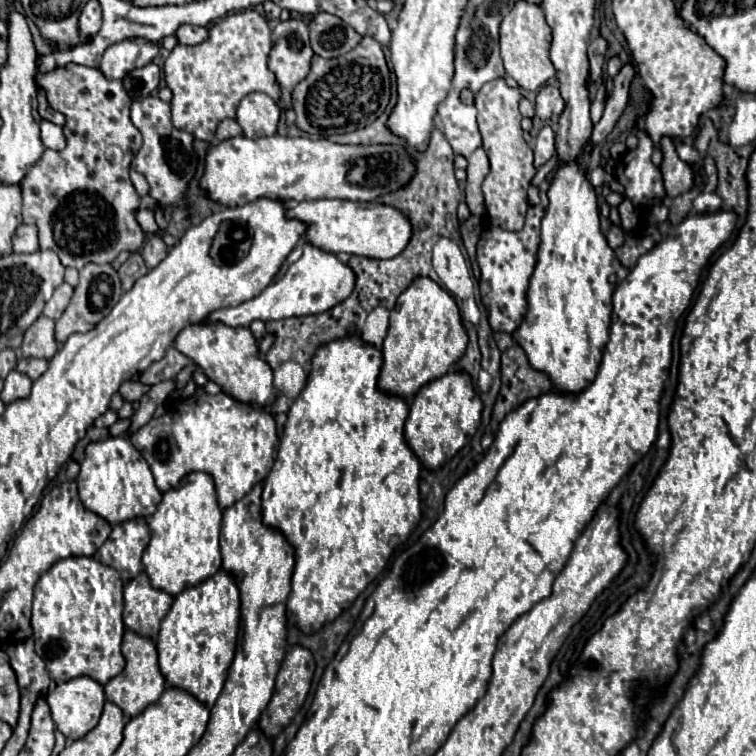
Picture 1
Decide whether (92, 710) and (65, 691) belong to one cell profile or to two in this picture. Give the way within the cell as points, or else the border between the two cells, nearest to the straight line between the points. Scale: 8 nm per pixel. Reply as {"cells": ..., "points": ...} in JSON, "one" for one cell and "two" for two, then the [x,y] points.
{"cells":"one","points":[[78,702]]}

